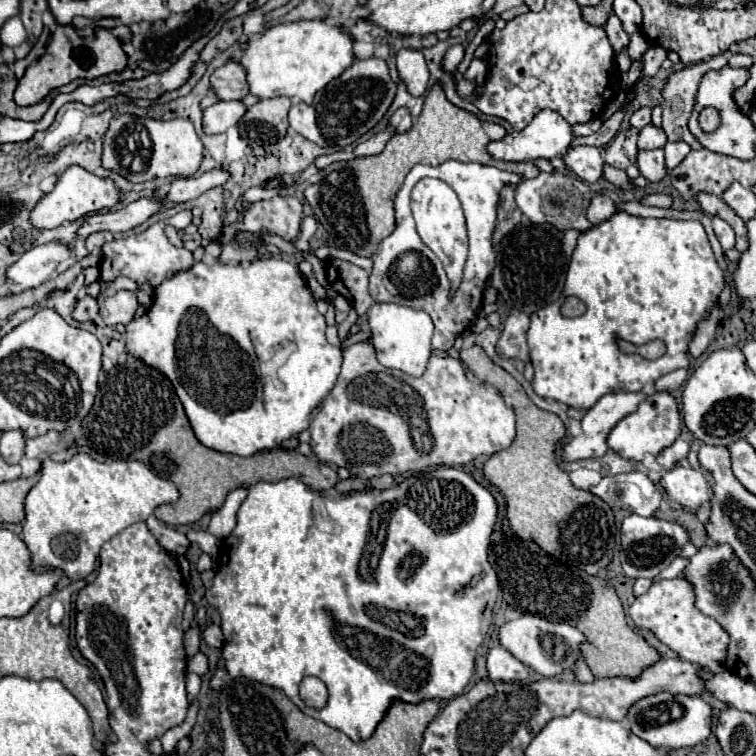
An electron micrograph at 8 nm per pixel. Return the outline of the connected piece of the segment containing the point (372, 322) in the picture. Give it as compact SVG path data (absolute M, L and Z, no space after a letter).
M372 304L367 315L378 362L386 368L394 368L410 376L422 376L432 356L430 338L432 338L434 326L428 314L424 310L414 310L400 304Z

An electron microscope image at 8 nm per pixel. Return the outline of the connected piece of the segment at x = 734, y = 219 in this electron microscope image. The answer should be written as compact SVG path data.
M698 194L696 200L698 200L700 208L706 214L720 216L722 220L726 220L734 228L734 232L736 232L736 248L740 252L744 252L748 248L748 236L746 236L746 224L744 224L744 220L728 204L724 204L722 198L718 198L714 194Z

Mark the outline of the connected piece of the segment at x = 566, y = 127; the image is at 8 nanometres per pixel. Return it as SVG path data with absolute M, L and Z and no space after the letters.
M542 110L540 114L536 114L536 118L532 118L532 122L524 130L512 134L512 142L494 140L488 144L488 152L498 160L512 160L512 162L530 162L536 158L550 160L554 156L562 156L570 146L572 138L574 138L572 126L564 118L560 118L560 114L556 114L554 110Z

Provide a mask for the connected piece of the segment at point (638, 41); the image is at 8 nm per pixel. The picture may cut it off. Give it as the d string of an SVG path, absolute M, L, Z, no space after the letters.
M642 32L632 34L632 36L630 36L630 44L628 44L628 54L630 54L630 58L636 62L636 60L640 60L640 58L644 56L646 50L648 50L648 40L646 40L646 36L644 36Z

